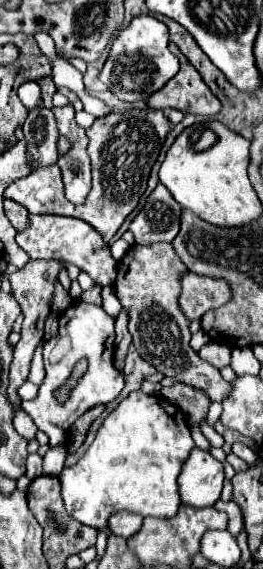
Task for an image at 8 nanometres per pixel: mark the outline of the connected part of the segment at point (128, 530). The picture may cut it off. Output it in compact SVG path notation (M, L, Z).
M116 511L108 519L110 533L114 533L118 537L124 537L124 539L138 533L140 527L142 527L142 517L136 515L136 513L130 513L130 511Z

